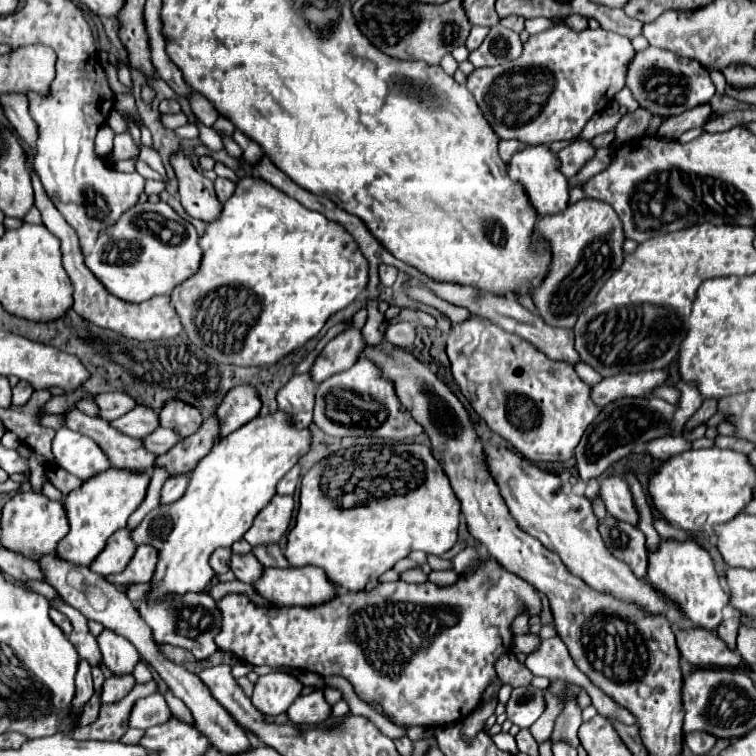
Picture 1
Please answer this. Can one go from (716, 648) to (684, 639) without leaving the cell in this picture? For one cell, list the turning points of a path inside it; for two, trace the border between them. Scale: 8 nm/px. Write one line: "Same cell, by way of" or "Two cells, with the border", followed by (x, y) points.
Same cell, by way of (702, 641)

